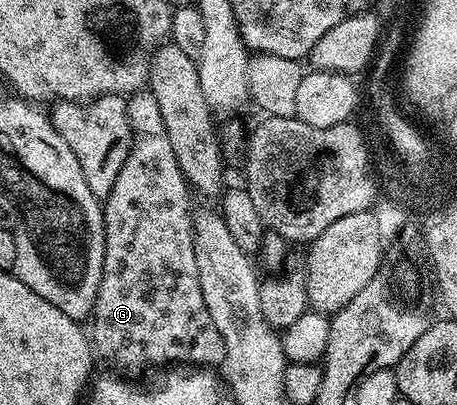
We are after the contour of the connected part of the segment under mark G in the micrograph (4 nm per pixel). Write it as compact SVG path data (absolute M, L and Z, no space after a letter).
M143 88L129 95L126 98L126 111L128 112L128 124L130 125L130 151L128 158L124 160L124 168L120 168L120 176L116 176L116 184L112 184L112 192L108 192L108 196L102 202L102 219L104 220L104 228L106 229L106 247L104 248L104 268L102 269L102 279L100 280L100 288L96 296L96 304L94 305L94 313L92 315L92 323L94 327L89 327L88 334L92 339L92 345L96 351L97 357L102 358L106 362L115 362L118 366L123 366L126 370L150 370L153 366L162 366L161 368L170 368L175 364L184 366L194 366L197 368L218 368L221 367L224 360L224 340L220 340L220 332L216 332L216 324L212 324L212 316L208 316L208 308L204 308L204 292L200 292L200 276L196 268L196 252L194 251L194 214L190 210L190 198L192 199L189 187L186 185L186 178L180 172L180 164L176 164L176 156L172 152L172 144L168 141L168 131L164 129L164 120L160 117L160 108L156 105L156 96L150 94L149 89Z

